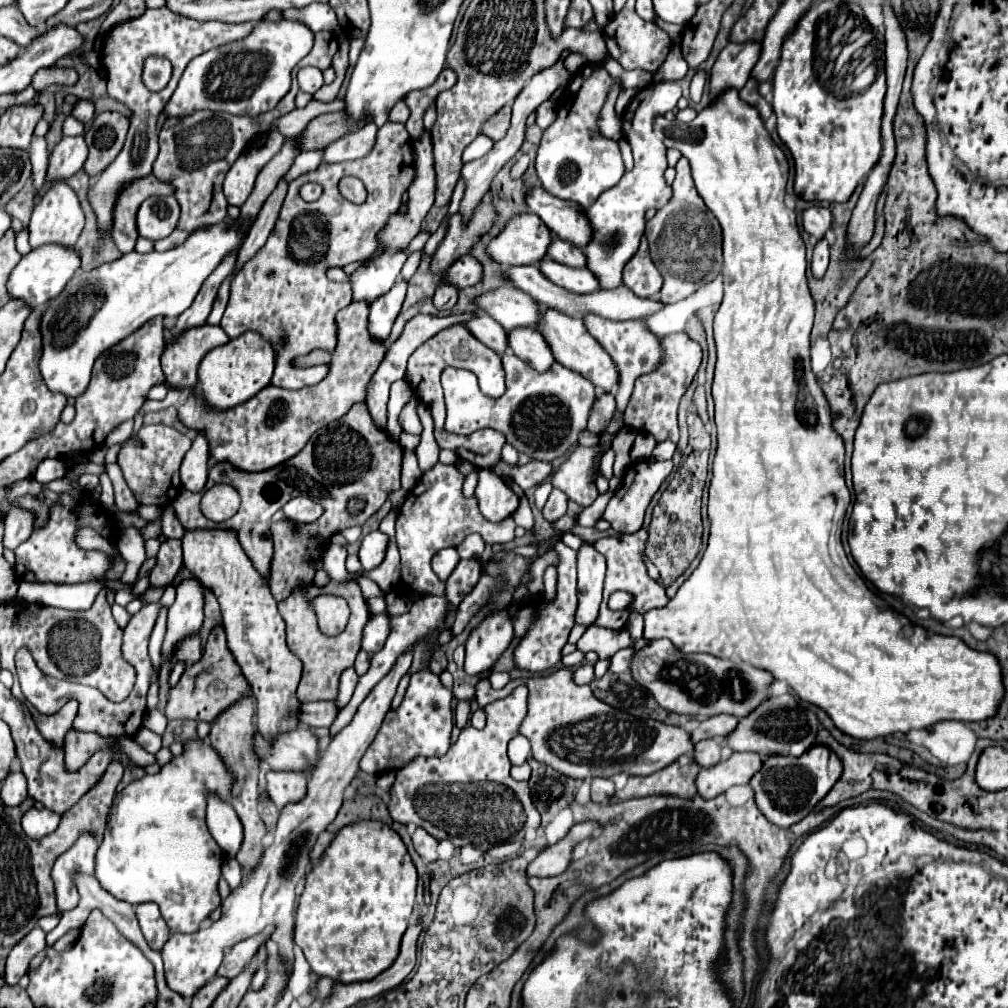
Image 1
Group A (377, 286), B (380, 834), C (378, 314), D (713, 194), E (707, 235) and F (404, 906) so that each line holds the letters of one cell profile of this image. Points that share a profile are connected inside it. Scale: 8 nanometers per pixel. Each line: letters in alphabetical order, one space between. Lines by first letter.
A
B F
C
D
E

